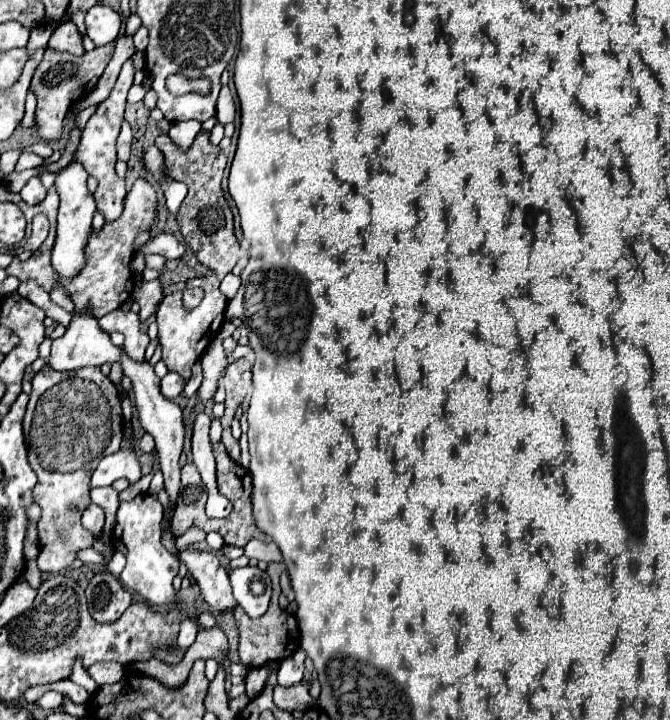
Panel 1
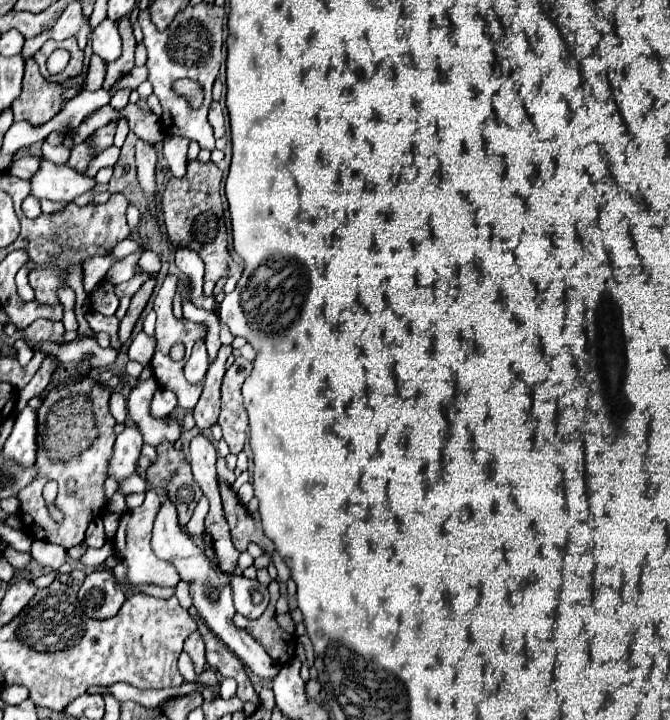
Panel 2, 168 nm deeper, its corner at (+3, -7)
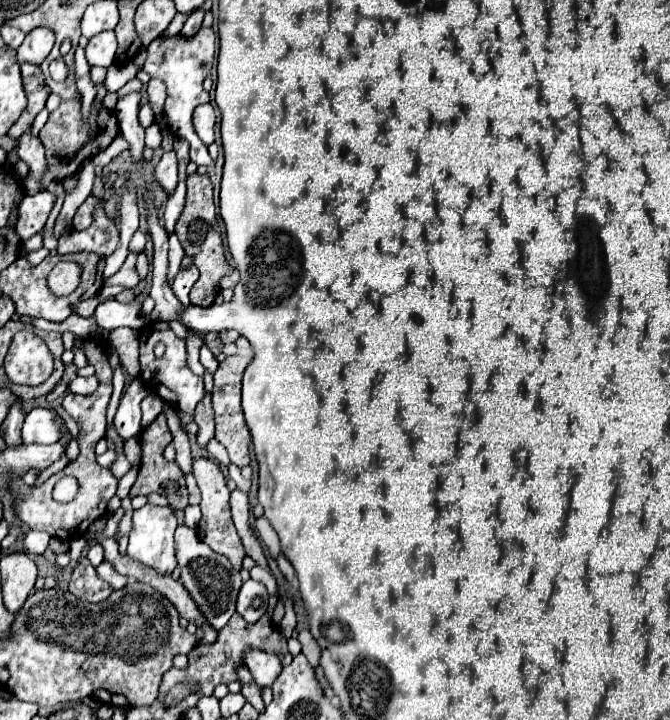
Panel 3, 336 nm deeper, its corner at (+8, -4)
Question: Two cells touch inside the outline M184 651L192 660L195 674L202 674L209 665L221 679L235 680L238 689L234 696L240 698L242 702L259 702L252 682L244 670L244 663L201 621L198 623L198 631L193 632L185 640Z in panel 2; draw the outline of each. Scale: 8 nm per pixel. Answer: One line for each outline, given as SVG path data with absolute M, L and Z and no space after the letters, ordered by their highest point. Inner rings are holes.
M201 621L198 623L198 632L202 634L204 640L206 659L210 669L219 674L221 679L233 678L235 680L238 689L234 696L240 698L242 702L259 702L258 695L254 691L252 682L244 670L245 665L240 661L240 658L235 656L227 648L227 645L221 642L213 632L210 632Z
M195 631L187 637L184 651L190 656L195 674L202 674L208 666L204 640L200 632Z

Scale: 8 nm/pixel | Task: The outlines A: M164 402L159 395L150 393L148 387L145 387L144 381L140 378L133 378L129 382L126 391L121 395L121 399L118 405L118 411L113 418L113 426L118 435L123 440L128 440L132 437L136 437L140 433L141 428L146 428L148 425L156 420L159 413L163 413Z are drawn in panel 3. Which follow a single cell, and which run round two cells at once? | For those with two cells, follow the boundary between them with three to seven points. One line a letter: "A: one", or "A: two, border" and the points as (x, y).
A: two, border (150, 393), (140, 402), (141, 427)

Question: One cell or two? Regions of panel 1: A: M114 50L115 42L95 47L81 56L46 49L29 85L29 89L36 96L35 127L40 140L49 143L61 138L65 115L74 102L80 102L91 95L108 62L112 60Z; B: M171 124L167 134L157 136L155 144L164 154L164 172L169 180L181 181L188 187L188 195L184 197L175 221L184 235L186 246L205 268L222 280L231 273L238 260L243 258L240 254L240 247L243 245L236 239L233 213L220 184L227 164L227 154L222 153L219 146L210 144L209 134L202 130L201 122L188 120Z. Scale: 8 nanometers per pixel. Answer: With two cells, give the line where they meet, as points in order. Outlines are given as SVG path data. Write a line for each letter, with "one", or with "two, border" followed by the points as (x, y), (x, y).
A: one
B: two, border (201, 130), (195, 135), (189, 147), (184, 151), (167, 136), (167, 133)

